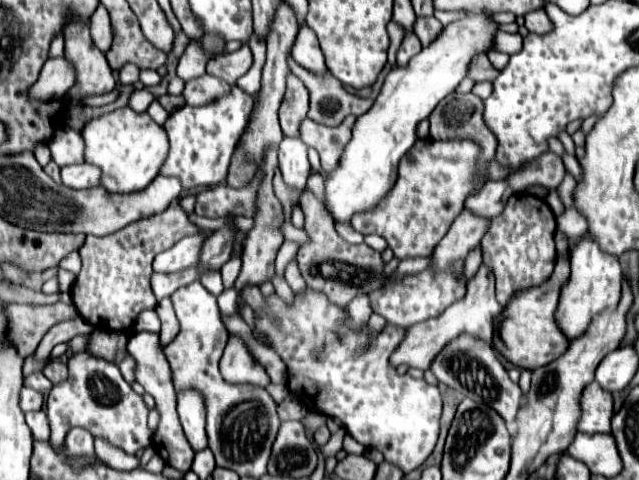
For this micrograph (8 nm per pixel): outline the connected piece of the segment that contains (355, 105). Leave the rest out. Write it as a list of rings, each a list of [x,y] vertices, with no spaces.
[[[289,56],[289,68],[309,90],[311,106],[307,116],[319,124],[337,126],[343,122],[345,116],[349,114],[361,116],[369,110],[369,106],[373,106],[373,100],[349,94],[343,88],[343,84],[329,72],[309,74],[303,66],[297,66],[297,62],[293,62],[291,56]]]

